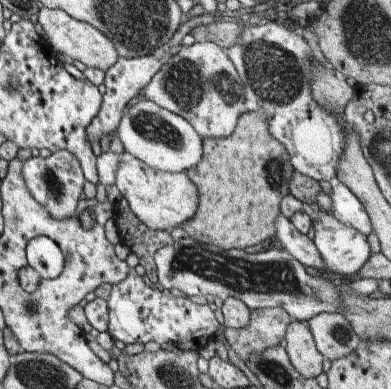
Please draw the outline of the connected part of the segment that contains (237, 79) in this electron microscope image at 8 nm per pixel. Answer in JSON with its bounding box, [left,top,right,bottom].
[141,41,247,138]

